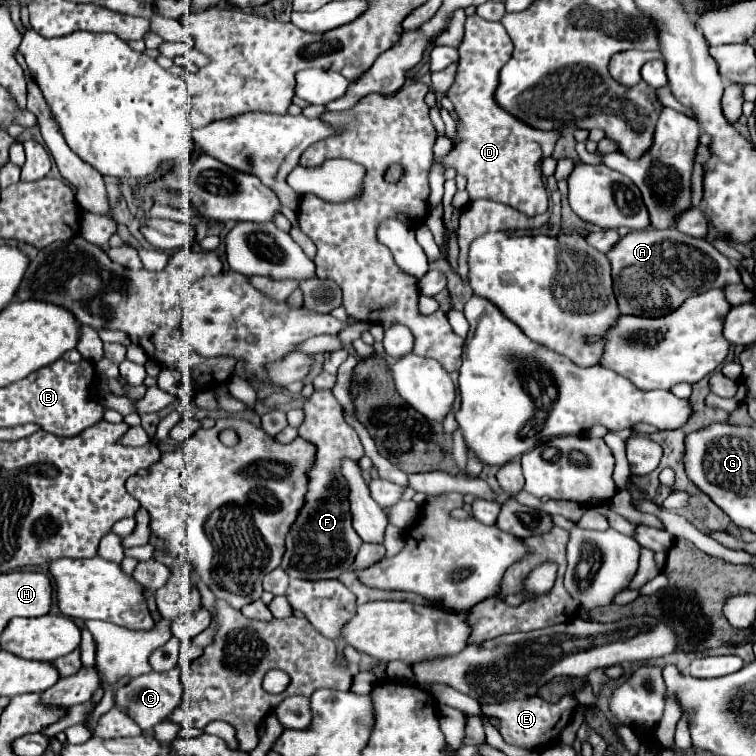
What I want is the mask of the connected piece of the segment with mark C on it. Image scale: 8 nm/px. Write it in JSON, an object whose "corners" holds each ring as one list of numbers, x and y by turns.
{"corners":[[170,669,166,673,146,673,140,677,134,677,128,685,118,687,114,701,120,709,124,709,144,731,152,729,156,723,168,719,168,713,172,713,172,709,176,709,176,705,180,705,180,697,184,695,184,687,180,681,180,669]]}

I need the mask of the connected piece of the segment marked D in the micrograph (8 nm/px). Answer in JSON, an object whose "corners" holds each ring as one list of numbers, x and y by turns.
{"corners":[[478,15,466,19,464,41,458,49,460,63,456,79,446,91,446,97,454,103,458,117,456,141,446,157,440,159,444,169,456,169,458,175,468,179,470,201,490,199,504,205,512,205,526,217,542,215,548,209,548,193,542,183,540,163,552,155,560,131,542,131,524,125,518,117,512,117,506,109,496,105,496,85,500,83,500,69,512,55,512,39,502,23,484,21]]}

